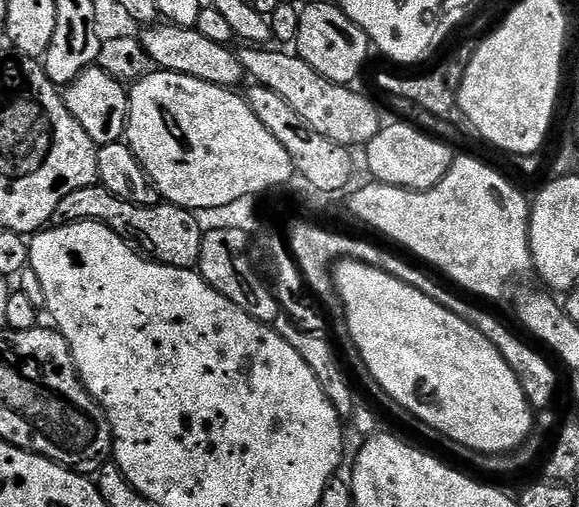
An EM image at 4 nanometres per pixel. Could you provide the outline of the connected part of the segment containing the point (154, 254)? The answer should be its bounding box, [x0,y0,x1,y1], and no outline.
[50,183,205,269]

